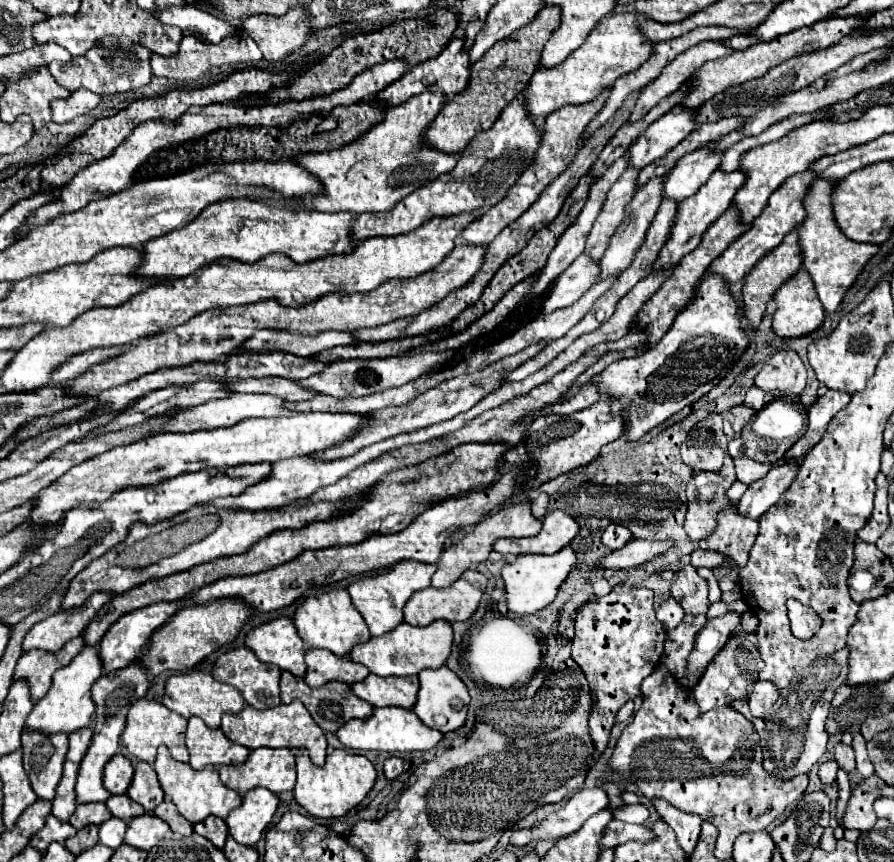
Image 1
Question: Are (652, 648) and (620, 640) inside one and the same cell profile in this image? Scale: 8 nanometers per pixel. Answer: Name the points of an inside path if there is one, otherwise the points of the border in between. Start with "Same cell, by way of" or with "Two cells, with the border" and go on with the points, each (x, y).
Same cell, by way of (648, 644)

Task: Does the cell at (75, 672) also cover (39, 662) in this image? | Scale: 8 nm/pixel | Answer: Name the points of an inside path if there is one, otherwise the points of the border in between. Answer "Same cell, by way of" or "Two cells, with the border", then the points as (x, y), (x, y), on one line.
Two cells, with the border (34, 704), (43, 699), (50, 690), (54, 673), (69, 665), (72, 659), (86, 647)

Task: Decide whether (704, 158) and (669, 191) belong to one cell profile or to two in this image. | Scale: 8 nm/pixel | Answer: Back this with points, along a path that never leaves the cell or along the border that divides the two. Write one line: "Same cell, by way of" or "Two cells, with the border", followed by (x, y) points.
Same cell, by way of (701, 167)

